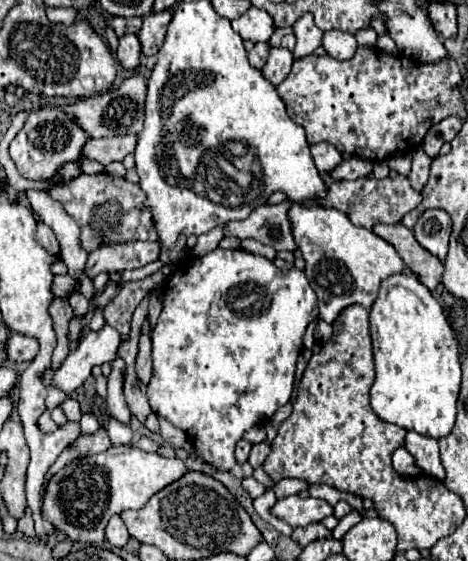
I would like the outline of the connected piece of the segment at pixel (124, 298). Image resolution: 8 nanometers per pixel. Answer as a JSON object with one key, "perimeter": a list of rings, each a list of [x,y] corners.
{"perimeter":[[[150,276],[136,282],[126,282],[122,284],[120,292],[104,306],[106,324],[114,326],[124,340],[130,338],[130,320],[132,320],[134,308],[150,290],[154,290],[154,280]]]}

